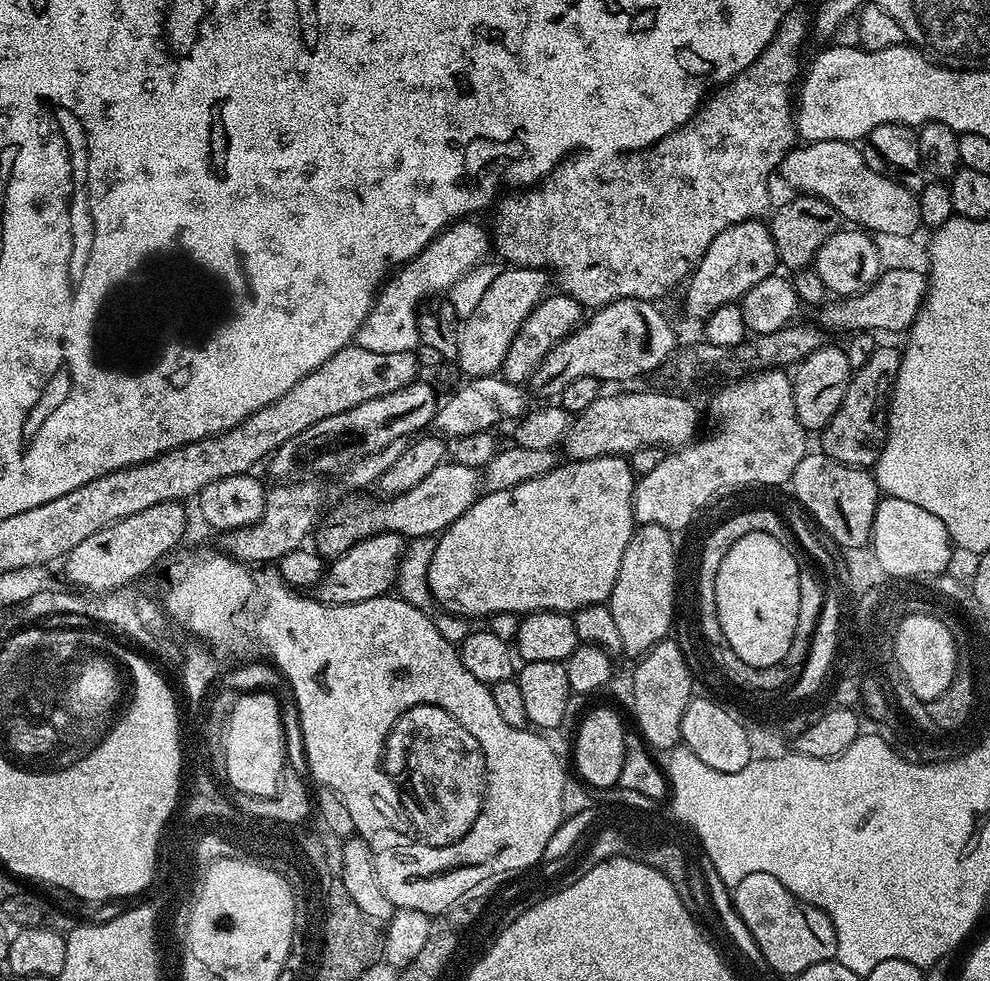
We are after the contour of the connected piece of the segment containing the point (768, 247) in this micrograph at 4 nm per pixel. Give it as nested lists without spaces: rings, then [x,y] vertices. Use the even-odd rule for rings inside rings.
[[[763,219],[743,220],[722,230],[706,250],[687,281],[684,312],[692,320],[703,322],[723,304],[735,304],[762,278],[777,271],[778,261],[771,227]]]

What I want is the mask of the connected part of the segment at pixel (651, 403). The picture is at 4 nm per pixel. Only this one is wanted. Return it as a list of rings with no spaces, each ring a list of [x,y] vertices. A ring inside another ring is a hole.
[[[624,392],[621,396],[602,394],[573,419],[562,441],[565,457],[573,461],[599,456],[623,456],[640,447],[675,450],[697,439],[700,412],[684,396],[672,392]]]

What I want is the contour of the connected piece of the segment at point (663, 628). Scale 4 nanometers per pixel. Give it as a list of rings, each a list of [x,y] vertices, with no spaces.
[[[641,524],[633,531],[630,542],[622,554],[622,566],[618,566],[618,578],[614,582],[614,590],[608,595],[606,603],[610,614],[614,614],[618,635],[622,637],[625,657],[643,656],[673,631],[672,611],[676,608],[676,548],[672,545],[672,540],[674,540],[673,533],[666,531],[662,526]]]

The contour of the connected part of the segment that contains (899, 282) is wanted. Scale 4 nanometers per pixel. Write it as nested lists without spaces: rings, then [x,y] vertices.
[[[887,269],[881,271],[880,277],[856,296],[832,298],[819,309],[819,323],[825,329],[840,332],[846,328],[848,332],[900,332],[907,333],[920,313],[924,304],[924,296],[928,293],[928,277],[916,270]]]

